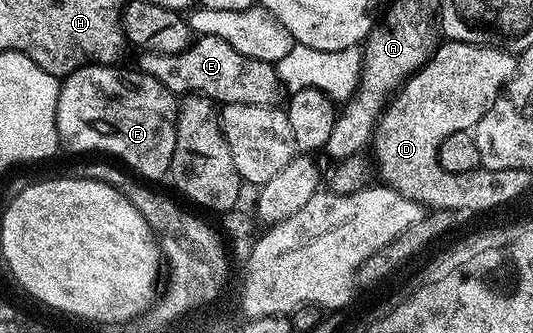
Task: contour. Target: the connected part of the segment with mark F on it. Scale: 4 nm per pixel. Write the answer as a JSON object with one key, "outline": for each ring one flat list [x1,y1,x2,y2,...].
{"outline":[[91,64,61,79,56,104,61,145,70,150,103,150,103,155,127,162,122,164,143,179,165,179,176,148,179,99,141,69,118,69,122,68]]}

